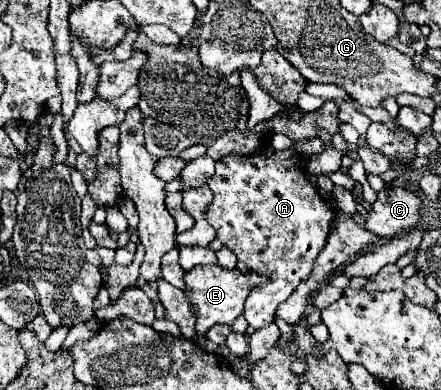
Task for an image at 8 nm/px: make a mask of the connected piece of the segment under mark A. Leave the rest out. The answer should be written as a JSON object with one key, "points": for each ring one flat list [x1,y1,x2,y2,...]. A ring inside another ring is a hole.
{"points":[[293,149,275,151,273,157,227,155,215,163,215,175,209,179,207,185,213,191,213,203,209,205,205,219,209,221,209,225,217,229,217,239,225,247,229,247,239,261,245,261,253,271,265,273,269,277,269,283,259,285,249,293,245,301,245,313,243,313,249,327,261,329,263,325,273,323,277,305,283,303,297,289,299,283,309,279,311,265,325,245,335,211,327,205,325,199,319,197,313,185,309,185,309,179,301,165,301,157]]}

